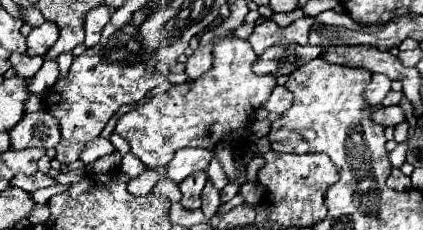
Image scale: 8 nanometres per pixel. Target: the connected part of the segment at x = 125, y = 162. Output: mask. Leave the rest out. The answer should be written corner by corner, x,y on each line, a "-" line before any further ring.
126,154
124,158
122,158
122,168
120,168
126,176
140,176
142,172
146,172
148,170
148,166
142,162
142,160
138,160
136,156
132,156
132,154

